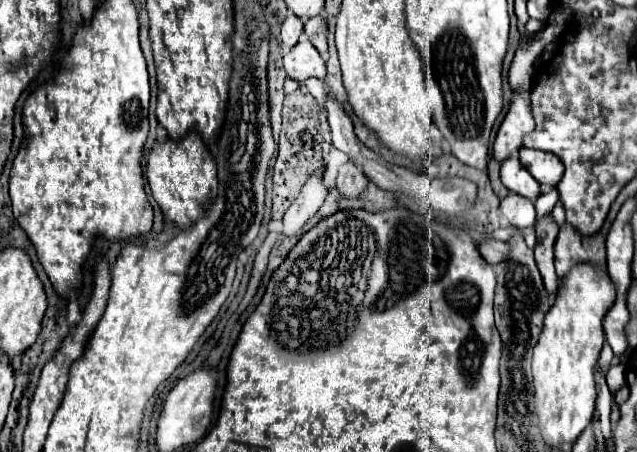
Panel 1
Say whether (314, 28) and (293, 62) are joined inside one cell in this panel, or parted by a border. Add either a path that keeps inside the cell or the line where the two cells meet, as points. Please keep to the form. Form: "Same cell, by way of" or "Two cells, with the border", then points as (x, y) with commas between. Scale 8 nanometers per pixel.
Two cells, with the border (303, 35), (309, 38), (309, 41), (319, 50), (319, 53), (321, 53), (326, 61)

